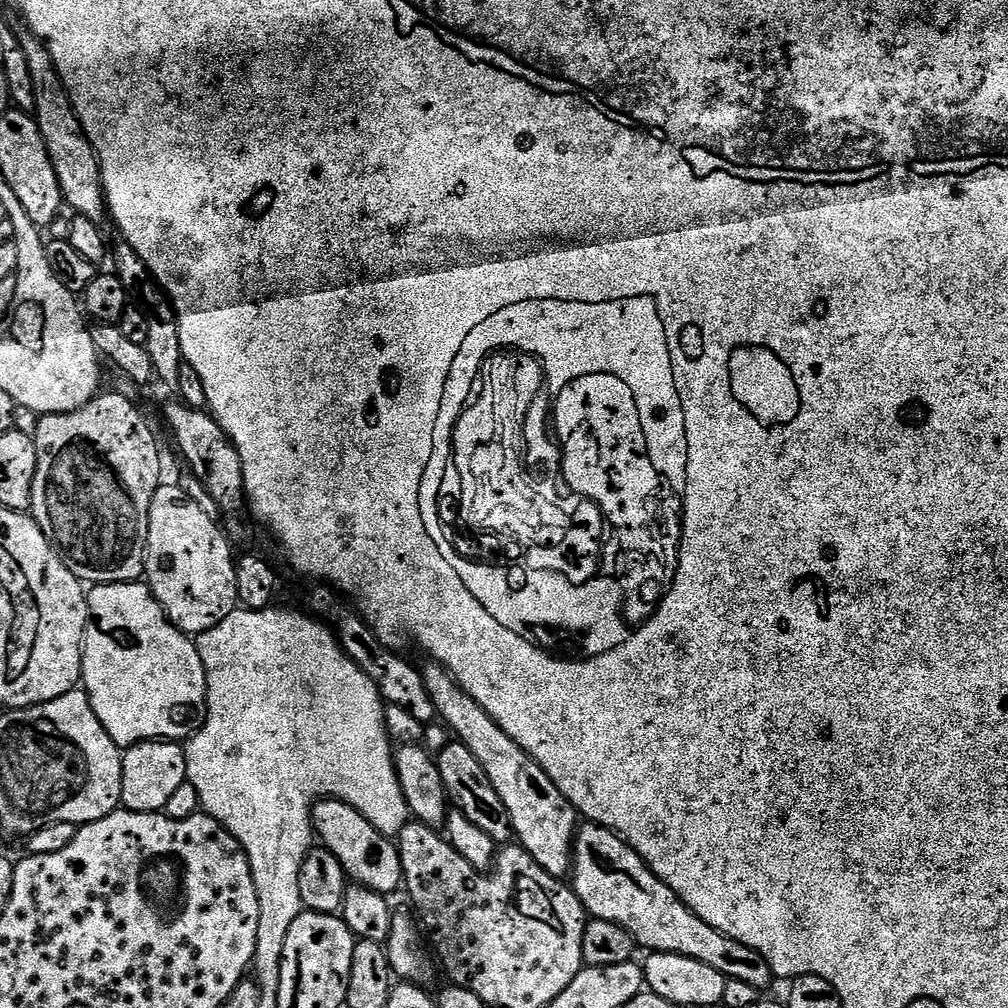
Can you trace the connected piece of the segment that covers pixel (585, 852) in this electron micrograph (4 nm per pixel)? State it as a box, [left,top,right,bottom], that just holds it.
[570,822,774,990]

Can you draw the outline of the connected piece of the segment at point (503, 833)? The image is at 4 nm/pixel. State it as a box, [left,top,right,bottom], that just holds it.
[435,742,514,845]

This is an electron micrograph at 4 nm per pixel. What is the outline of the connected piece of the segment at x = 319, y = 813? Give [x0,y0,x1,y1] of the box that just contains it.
[312,800,404,894]

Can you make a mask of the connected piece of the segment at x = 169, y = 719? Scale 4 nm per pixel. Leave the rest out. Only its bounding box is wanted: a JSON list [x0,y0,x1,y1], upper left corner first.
[82,582,208,750]

